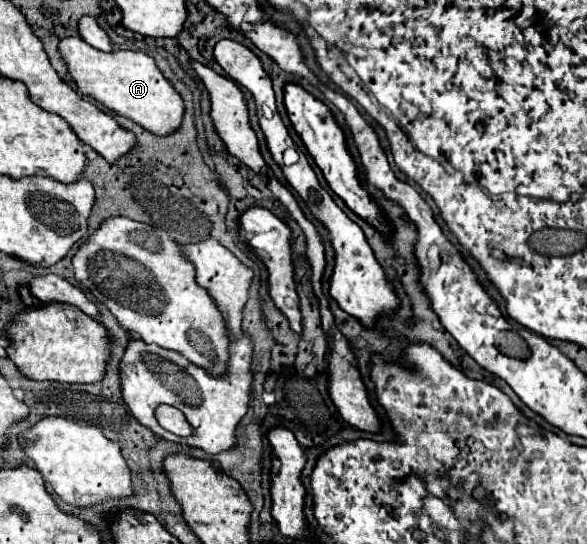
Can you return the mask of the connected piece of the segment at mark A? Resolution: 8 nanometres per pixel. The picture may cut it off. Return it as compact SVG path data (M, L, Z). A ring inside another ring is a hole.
M93 16L81 18L79 32L81 32L81 38L75 36L75 38L61 40L59 52L73 80L77 82L77 88L83 94L93 96L107 108L115 110L117 114L125 118L131 118L133 122L141 124L145 130L153 134L167 136L179 130L183 122L183 114L185 114L185 102L181 94L171 86L171 82L163 76L163 72L157 68L155 60L149 54L133 52L133 50L101 52L101 50L113 50L113 44L107 32L101 28L97 18Z

